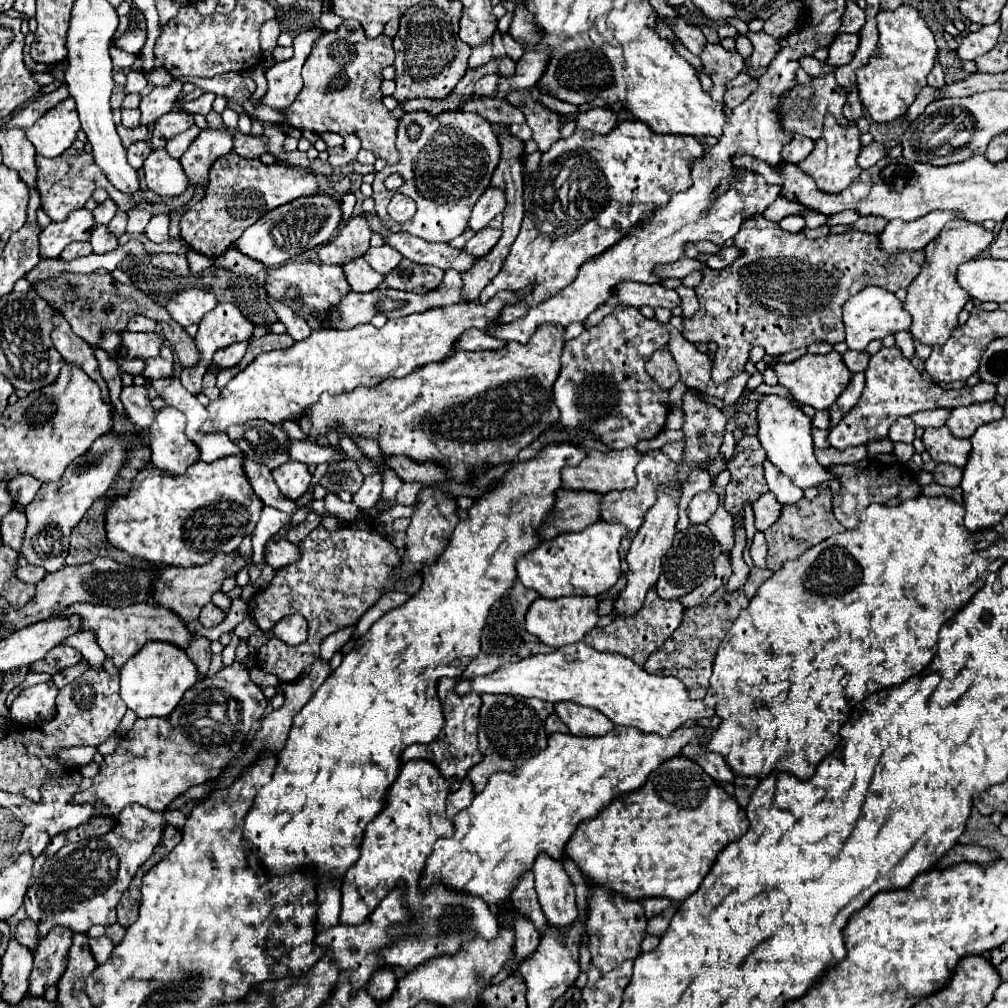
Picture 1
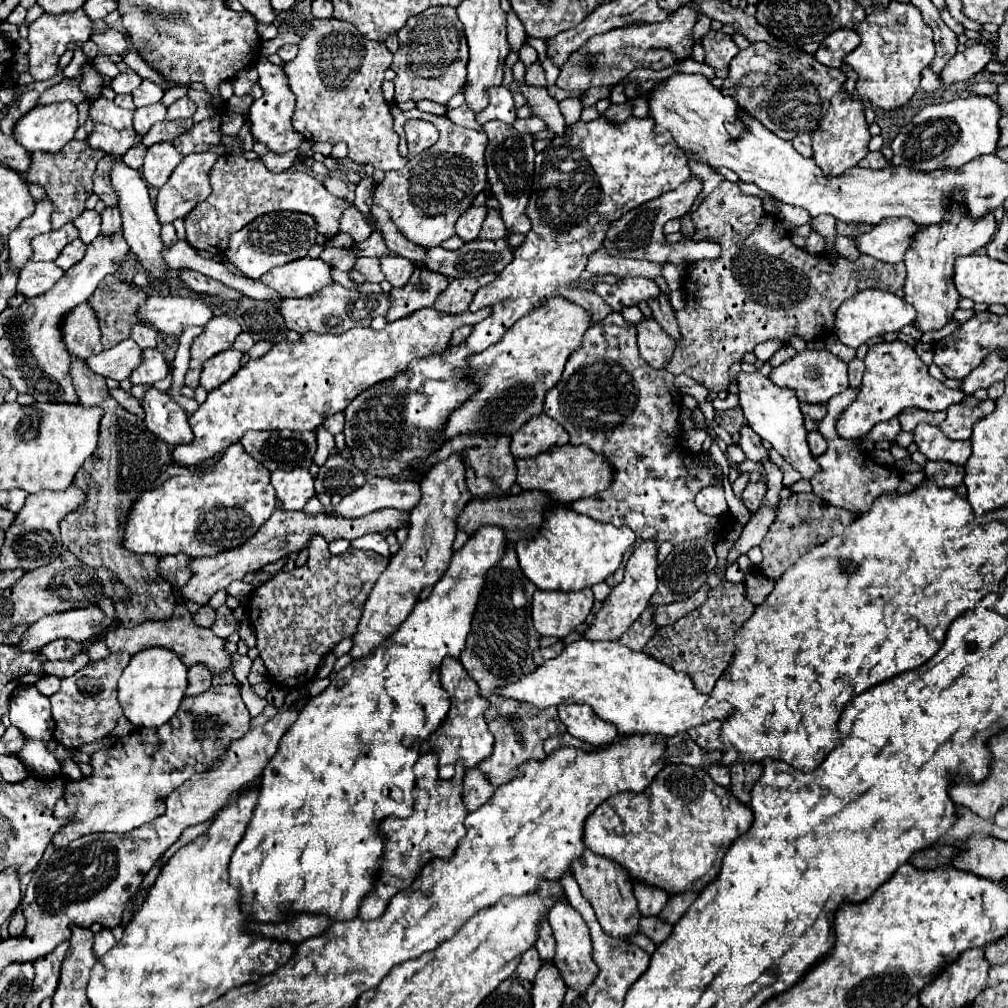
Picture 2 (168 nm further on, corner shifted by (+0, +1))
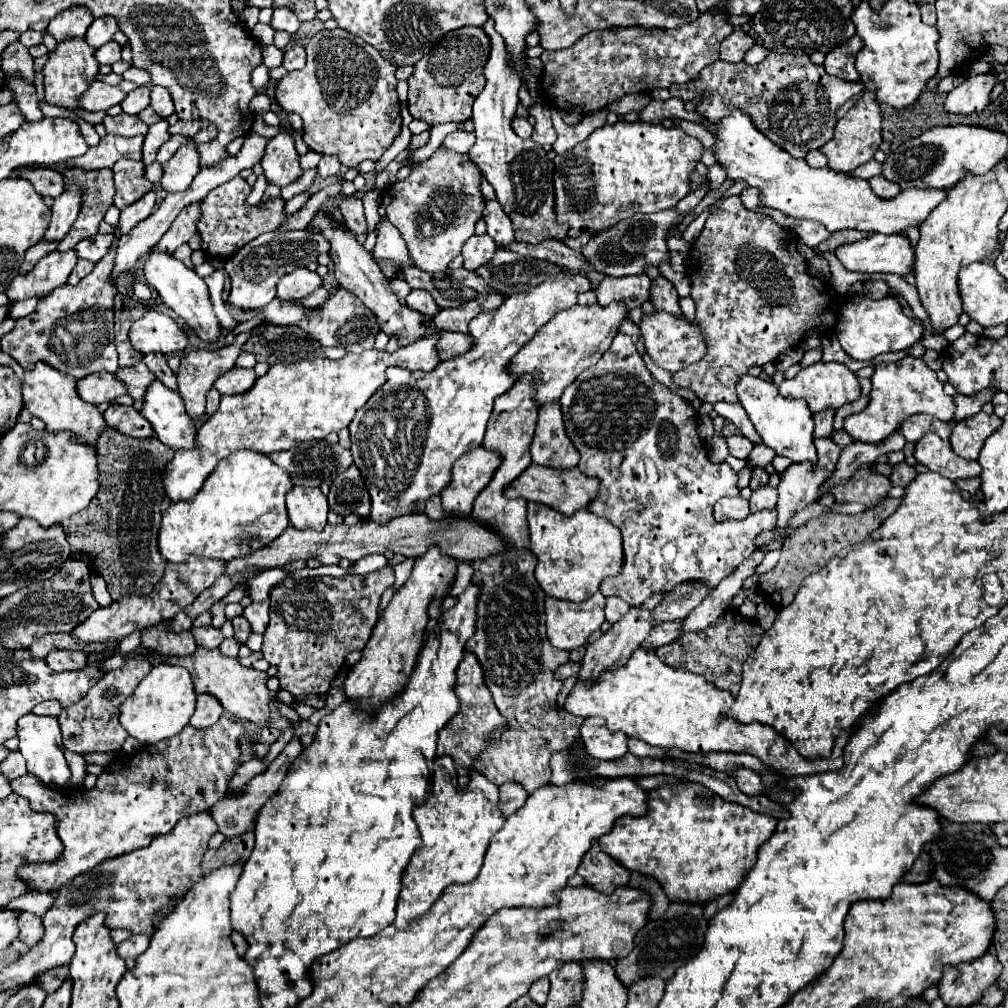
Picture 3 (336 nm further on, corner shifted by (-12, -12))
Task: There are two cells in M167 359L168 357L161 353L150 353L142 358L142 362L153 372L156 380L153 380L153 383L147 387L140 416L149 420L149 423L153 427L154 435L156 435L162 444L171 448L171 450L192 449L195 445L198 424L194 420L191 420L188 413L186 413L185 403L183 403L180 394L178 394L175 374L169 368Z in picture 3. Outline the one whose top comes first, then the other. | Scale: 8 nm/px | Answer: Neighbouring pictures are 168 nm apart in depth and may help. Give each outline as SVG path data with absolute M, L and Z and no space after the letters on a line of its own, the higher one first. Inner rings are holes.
M150 353L143 356L142 362L149 368L155 379L160 380L165 387L171 388L173 391L178 391L177 380L173 370L167 364L168 357L161 353Z
M153 380L147 387L140 416L149 420L154 435L171 450L194 447L197 422L189 418L178 391L165 387L160 380Z

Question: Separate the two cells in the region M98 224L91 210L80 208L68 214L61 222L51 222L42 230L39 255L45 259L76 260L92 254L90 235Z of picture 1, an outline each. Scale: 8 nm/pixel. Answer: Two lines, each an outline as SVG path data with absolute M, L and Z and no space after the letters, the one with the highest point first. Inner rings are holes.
M80 208L68 214L61 222L51 222L42 230L39 239L39 255L45 259L57 259L68 244L90 241L90 235L98 224L94 223L91 210Z
M75 241L66 246L65 250L61 252L60 257L63 260L71 261L76 260L77 258L89 256L89 254L92 254L92 246L90 241Z

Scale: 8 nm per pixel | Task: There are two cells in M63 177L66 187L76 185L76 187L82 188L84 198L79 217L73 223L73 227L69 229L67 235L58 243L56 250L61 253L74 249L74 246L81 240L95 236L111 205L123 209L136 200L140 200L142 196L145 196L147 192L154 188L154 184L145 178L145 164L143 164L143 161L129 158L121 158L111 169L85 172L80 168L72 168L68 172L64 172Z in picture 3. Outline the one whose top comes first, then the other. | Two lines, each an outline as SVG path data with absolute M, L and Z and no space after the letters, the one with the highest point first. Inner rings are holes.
M121 158L111 167L114 175L114 206L123 209L136 200L140 200L154 188L154 184L145 178L145 164L140 160Z
M72 168L64 172L63 177L66 187L76 185L82 188L84 198L79 217L58 243L56 250L61 253L74 249L78 242L92 238L98 233L107 210L114 205L116 194L111 169L85 172L80 168Z

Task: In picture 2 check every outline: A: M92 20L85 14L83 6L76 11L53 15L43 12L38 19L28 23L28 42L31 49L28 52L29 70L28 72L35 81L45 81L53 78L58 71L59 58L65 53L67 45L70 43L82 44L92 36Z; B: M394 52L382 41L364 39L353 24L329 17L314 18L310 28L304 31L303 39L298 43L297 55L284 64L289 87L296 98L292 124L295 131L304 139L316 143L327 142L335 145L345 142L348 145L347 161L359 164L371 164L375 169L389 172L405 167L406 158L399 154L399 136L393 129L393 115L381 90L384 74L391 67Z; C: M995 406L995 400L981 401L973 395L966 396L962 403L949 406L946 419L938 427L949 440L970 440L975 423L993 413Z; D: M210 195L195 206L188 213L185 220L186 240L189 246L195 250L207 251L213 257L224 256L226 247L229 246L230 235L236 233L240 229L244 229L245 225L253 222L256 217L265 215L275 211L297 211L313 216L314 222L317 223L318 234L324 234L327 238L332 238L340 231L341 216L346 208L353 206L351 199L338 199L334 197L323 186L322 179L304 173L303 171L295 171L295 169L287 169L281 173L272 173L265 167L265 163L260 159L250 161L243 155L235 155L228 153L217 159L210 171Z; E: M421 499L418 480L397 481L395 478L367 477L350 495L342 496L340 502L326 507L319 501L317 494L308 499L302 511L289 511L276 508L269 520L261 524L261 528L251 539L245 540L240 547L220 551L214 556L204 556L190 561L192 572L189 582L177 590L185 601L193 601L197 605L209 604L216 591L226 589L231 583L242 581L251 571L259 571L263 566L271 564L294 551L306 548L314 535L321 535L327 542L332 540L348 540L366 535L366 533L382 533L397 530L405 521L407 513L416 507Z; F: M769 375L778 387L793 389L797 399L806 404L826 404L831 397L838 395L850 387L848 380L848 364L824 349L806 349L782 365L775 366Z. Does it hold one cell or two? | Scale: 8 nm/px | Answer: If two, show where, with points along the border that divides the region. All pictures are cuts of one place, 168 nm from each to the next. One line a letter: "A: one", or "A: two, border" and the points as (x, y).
A: one
B: one
C: one
D: one
E: two, border (303, 509), (311, 515), (324, 513), (345, 518), (361, 516), (383, 507), (406, 513)
F: one

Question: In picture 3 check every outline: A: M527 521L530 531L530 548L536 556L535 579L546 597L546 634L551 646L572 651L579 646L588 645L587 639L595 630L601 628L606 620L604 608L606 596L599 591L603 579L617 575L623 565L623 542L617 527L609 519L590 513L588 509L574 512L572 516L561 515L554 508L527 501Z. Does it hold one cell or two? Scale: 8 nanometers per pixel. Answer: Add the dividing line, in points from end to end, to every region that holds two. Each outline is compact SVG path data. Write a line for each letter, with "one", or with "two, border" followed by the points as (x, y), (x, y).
A: two, border (598, 591), (595, 591), (588, 598), (577, 602), (551, 596), (546, 597)

